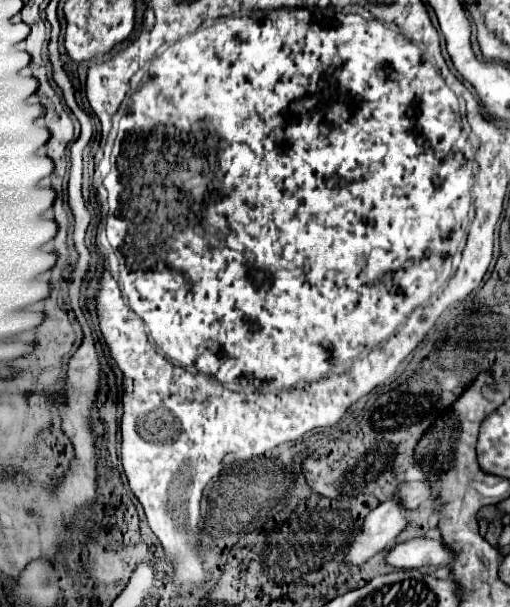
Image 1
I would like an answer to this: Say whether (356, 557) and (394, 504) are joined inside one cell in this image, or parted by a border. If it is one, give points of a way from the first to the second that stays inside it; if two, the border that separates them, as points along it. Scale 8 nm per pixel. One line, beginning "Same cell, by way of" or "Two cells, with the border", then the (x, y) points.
Same cell, by way of (385, 534)

